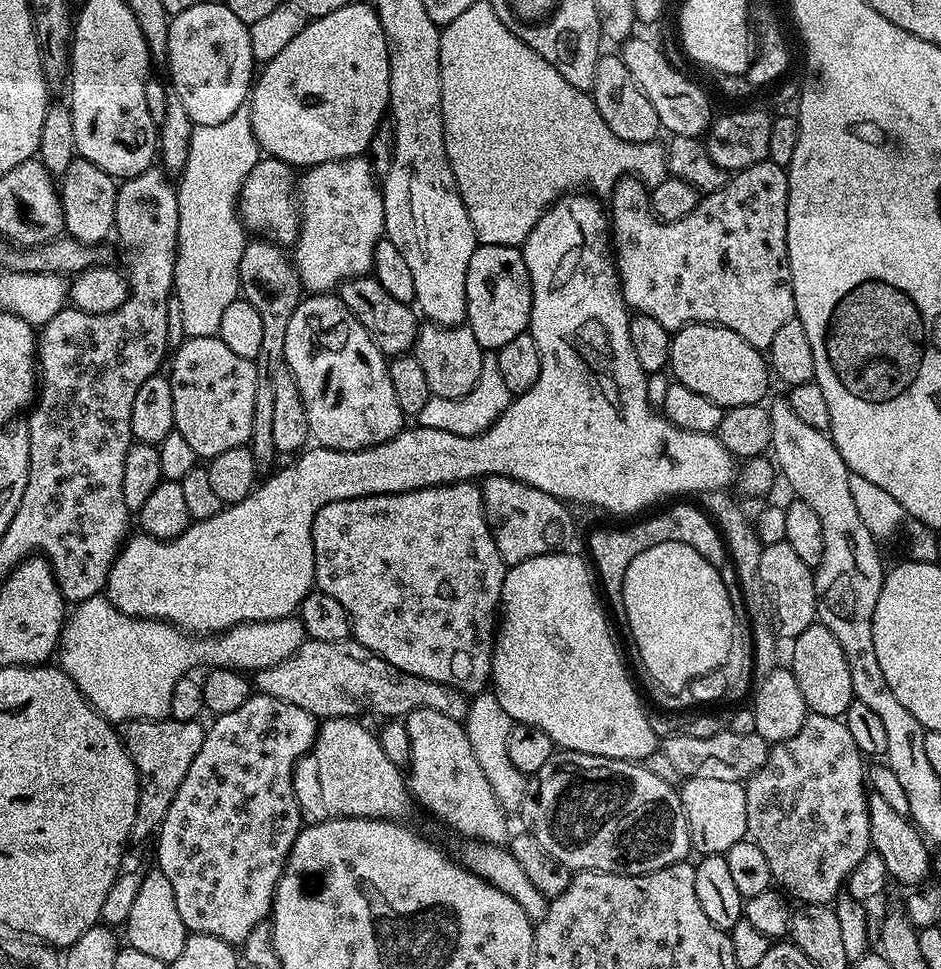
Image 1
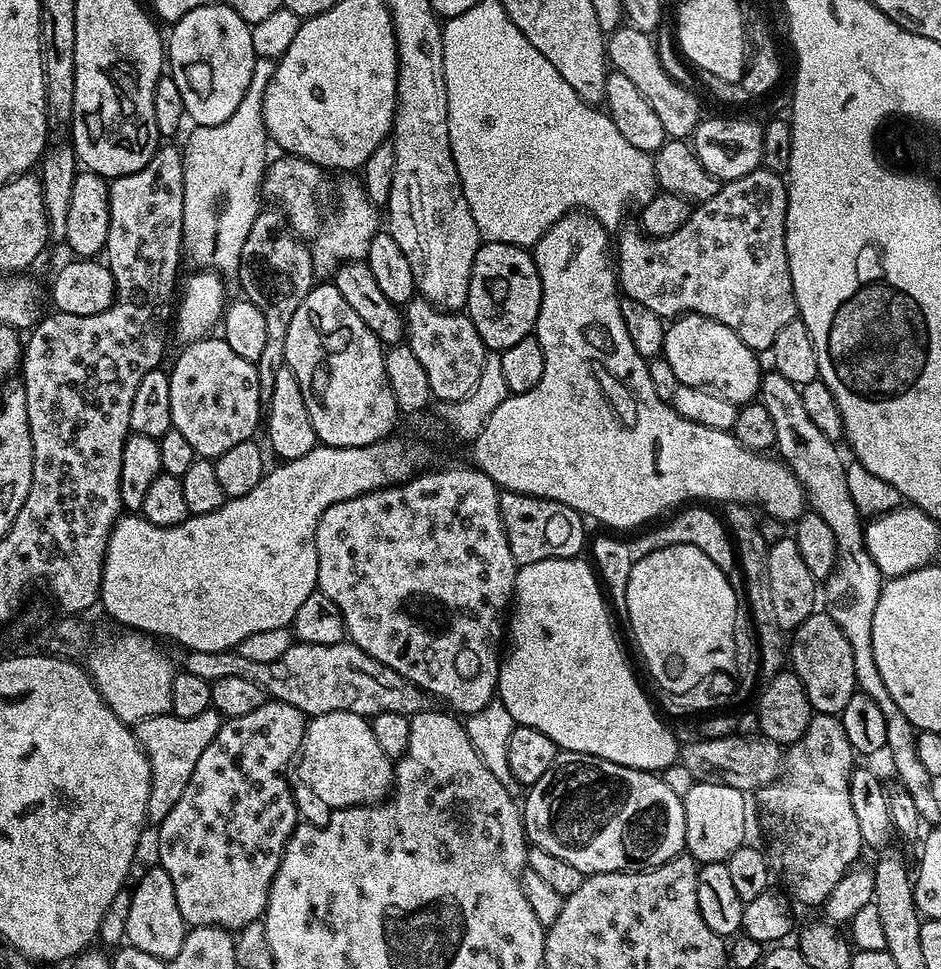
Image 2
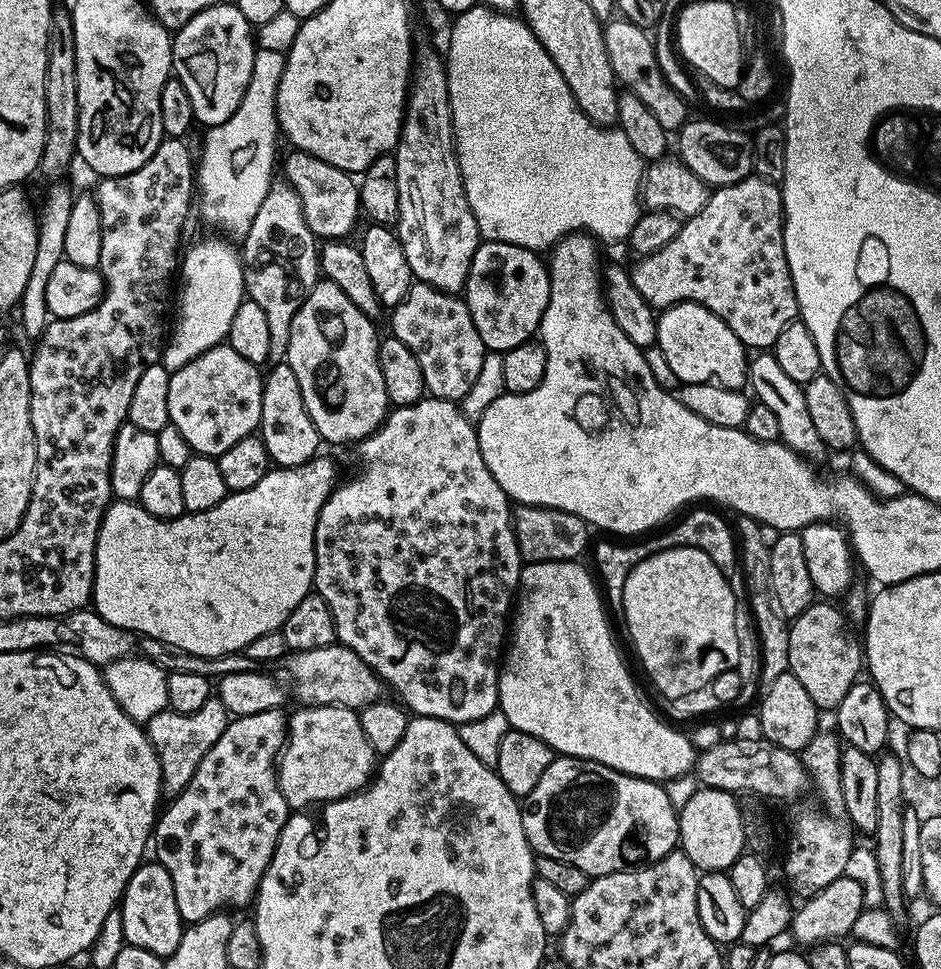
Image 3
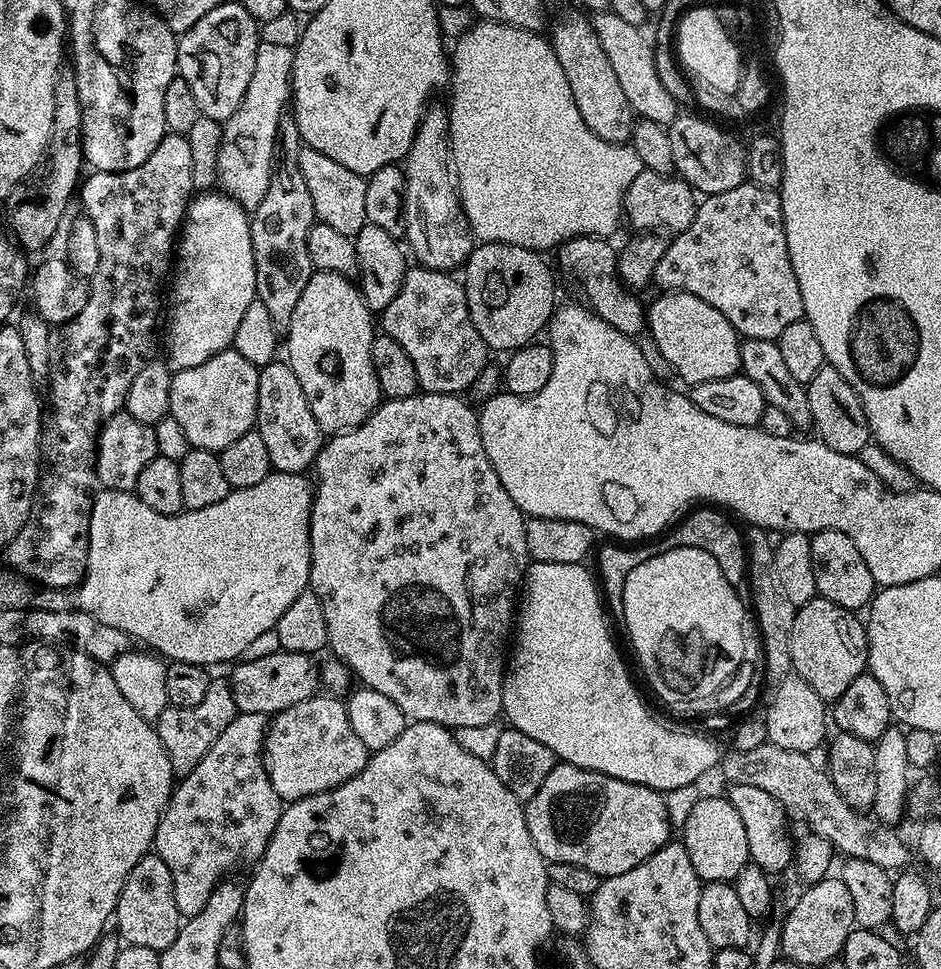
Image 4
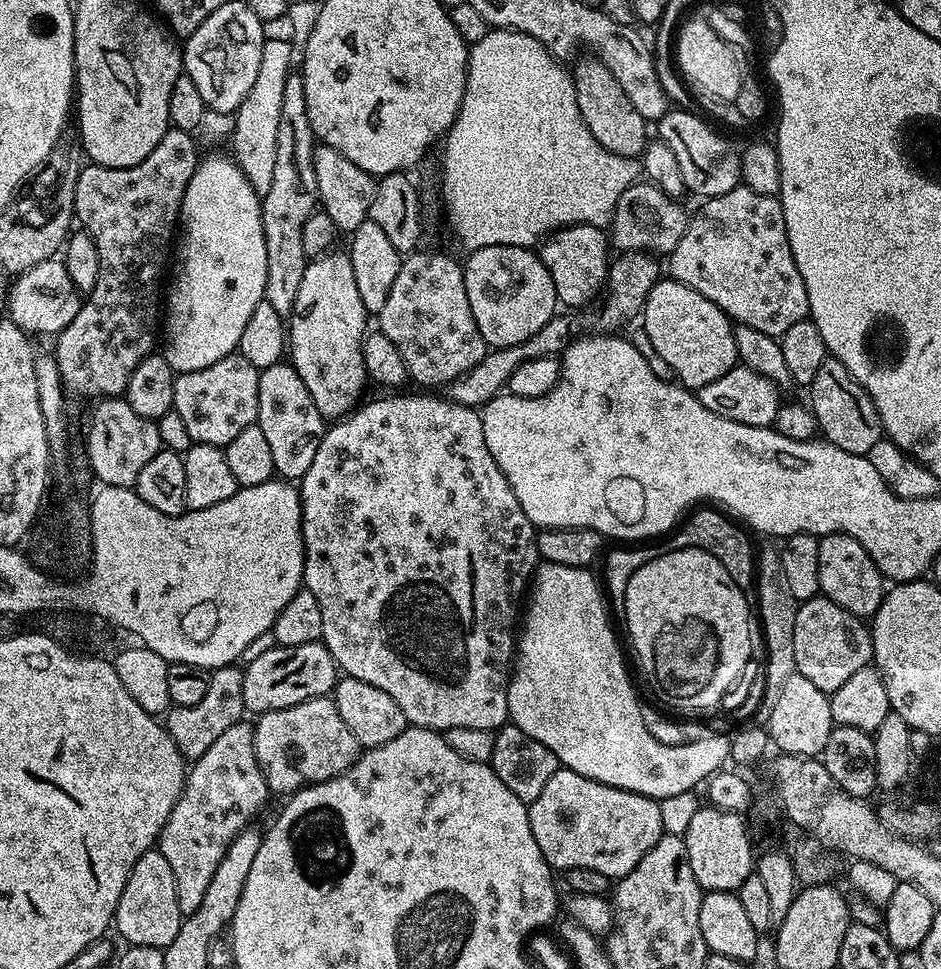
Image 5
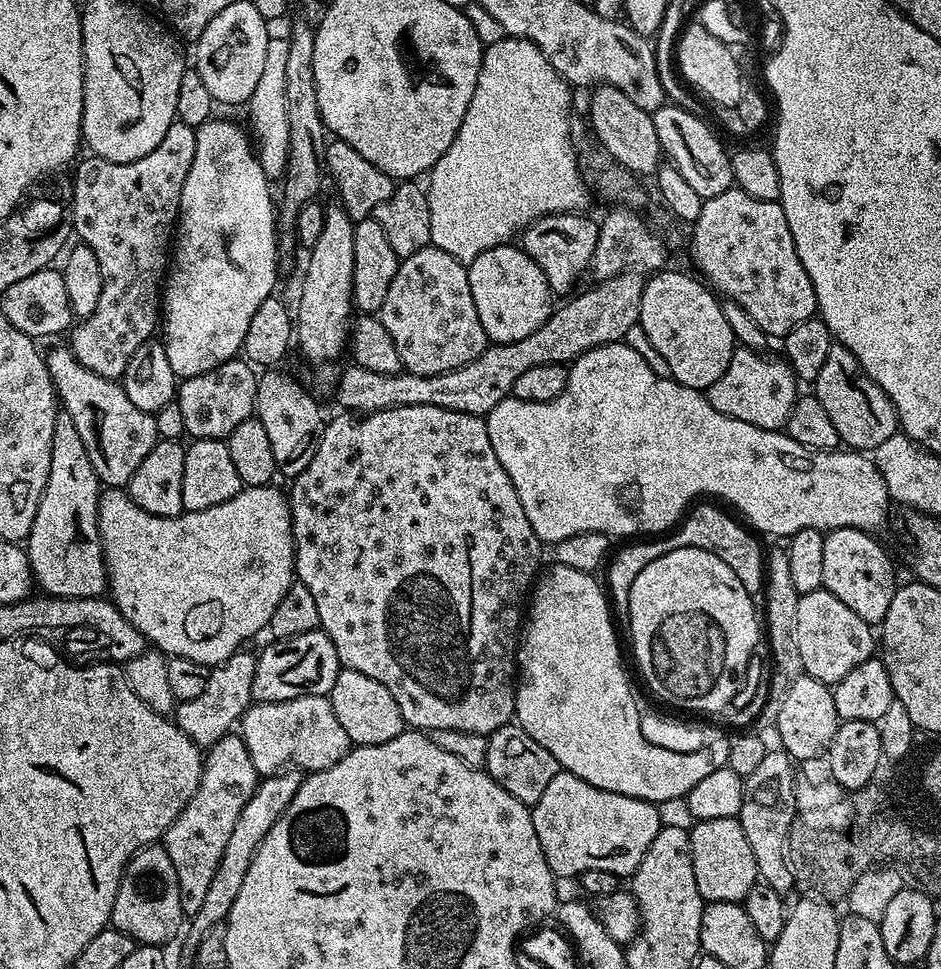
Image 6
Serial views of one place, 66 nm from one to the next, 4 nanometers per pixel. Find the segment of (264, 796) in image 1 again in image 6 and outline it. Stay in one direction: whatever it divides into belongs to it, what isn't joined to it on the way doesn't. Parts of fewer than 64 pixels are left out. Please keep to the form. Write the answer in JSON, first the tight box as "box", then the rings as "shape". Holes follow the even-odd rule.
{"box":[162,734,257,917],"shape":[[[239,734],[223,736],[207,749],[202,778],[194,798],[186,802],[182,814],[178,814],[162,837],[162,847],[166,854],[170,854],[170,862],[174,862],[174,874],[178,874],[178,890],[185,917],[195,916],[198,906],[202,906],[202,898],[206,898],[206,889],[214,878],[214,870],[218,870],[222,850],[226,850],[226,841],[234,830],[234,822],[238,822],[242,806],[250,802],[257,783],[254,762],[250,762],[250,750],[246,750],[246,742]]]}

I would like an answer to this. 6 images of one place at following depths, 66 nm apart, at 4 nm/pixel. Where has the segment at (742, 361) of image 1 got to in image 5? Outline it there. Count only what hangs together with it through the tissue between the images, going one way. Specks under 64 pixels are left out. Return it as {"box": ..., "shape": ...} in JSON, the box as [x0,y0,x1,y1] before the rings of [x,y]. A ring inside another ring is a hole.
{"box":[642,278,737,390],"shape":[[[661,278],[644,300],[642,326],[654,350],[670,365],[673,377],[689,390],[705,388],[737,367],[734,324],[710,298],[671,278]]]}

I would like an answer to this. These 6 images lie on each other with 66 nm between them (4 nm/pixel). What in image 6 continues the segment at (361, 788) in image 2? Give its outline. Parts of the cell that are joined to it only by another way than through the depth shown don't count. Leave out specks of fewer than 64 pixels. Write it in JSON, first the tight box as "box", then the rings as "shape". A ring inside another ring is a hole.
{"box":[238,696,354,777],"shape":[[[299,696],[286,702],[253,703],[244,712],[238,725],[238,734],[250,750],[257,777],[275,776],[291,766],[305,773],[321,772],[334,762],[342,762],[354,745],[350,734],[334,715],[334,706],[327,696]]]}

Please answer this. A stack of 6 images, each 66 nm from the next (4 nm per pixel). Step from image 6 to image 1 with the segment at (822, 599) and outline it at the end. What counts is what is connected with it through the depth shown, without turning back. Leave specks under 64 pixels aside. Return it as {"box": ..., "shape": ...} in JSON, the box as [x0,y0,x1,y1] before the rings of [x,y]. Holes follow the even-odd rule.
{"box":[790,622,854,717],"shape":[[[817,622],[802,630],[802,634],[798,634],[795,640],[791,641],[790,648],[790,667],[794,678],[798,678],[798,690],[802,690],[802,698],[809,713],[843,717],[854,697],[850,666],[846,662],[846,654],[842,654],[842,646],[838,646],[838,638],[834,638],[834,634],[830,634],[824,624]]]}

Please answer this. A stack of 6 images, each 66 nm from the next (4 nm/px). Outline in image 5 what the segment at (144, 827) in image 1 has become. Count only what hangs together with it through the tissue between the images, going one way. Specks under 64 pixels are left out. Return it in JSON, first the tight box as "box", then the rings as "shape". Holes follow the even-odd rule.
{"box":[166,664,246,762],"shape":[[[228,664],[224,668],[215,669],[210,675],[210,690],[202,702],[194,706],[172,706],[166,713],[168,733],[184,755],[185,761],[194,762],[210,750],[210,745],[216,741],[230,726],[241,723],[246,709],[242,702],[243,671],[236,664]]]}

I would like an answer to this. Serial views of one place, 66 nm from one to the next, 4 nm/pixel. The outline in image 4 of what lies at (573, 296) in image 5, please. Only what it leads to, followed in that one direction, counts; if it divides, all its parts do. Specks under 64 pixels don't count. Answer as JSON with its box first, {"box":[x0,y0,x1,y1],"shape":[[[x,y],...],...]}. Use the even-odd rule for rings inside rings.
{"box":[555,236,646,338],"shape":[[[575,236],[560,245],[555,253],[555,263],[560,263],[576,279],[577,286],[584,291],[583,299],[596,315],[610,322],[610,326],[614,326],[622,334],[636,338],[645,331],[646,308],[643,303],[640,305],[640,300],[636,297],[639,295],[633,294],[620,283],[620,276],[616,272],[617,249],[608,244],[611,243],[599,236]]]}

